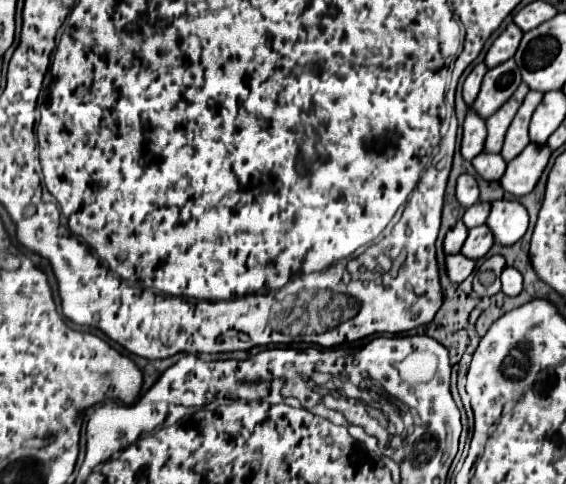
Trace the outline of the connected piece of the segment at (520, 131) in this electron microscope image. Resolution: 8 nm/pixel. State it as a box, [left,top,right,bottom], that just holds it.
[501,90,543,162]

